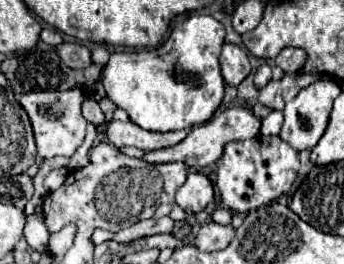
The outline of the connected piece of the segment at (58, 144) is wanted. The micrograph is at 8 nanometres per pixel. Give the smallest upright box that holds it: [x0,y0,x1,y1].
[21,87,87,159]

